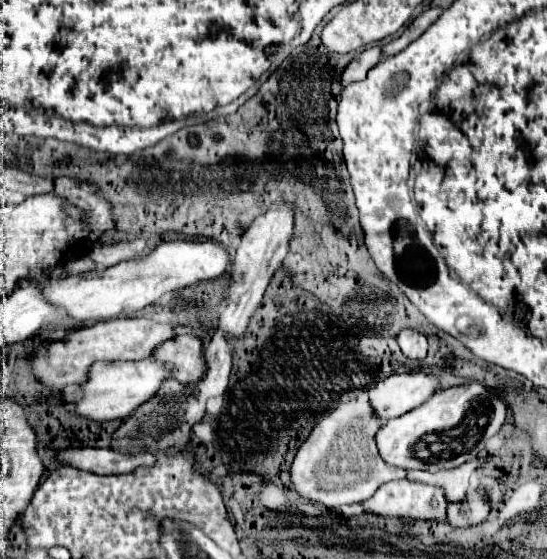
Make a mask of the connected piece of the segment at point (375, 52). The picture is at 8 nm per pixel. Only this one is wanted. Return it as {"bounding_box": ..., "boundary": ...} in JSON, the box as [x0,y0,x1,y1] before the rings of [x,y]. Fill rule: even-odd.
{"bounding_box":[340,46,382,88],"boundary":[[[372,46],[372,48],[366,48],[364,52],[360,52],[360,54],[342,70],[342,76],[340,76],[342,88],[344,88],[346,84],[354,82],[354,80],[362,80],[362,78],[368,74],[368,70],[378,64],[380,58],[382,58],[380,46]]]}

